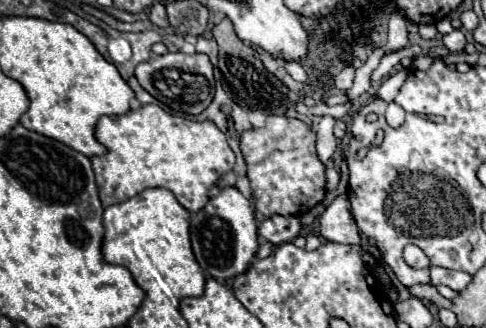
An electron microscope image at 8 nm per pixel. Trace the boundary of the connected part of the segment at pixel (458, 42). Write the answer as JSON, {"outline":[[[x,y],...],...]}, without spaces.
{"outline":[[[454,29],[451,34],[443,36],[443,44],[449,48],[450,52],[460,52],[464,50],[467,40],[460,29]]]}

